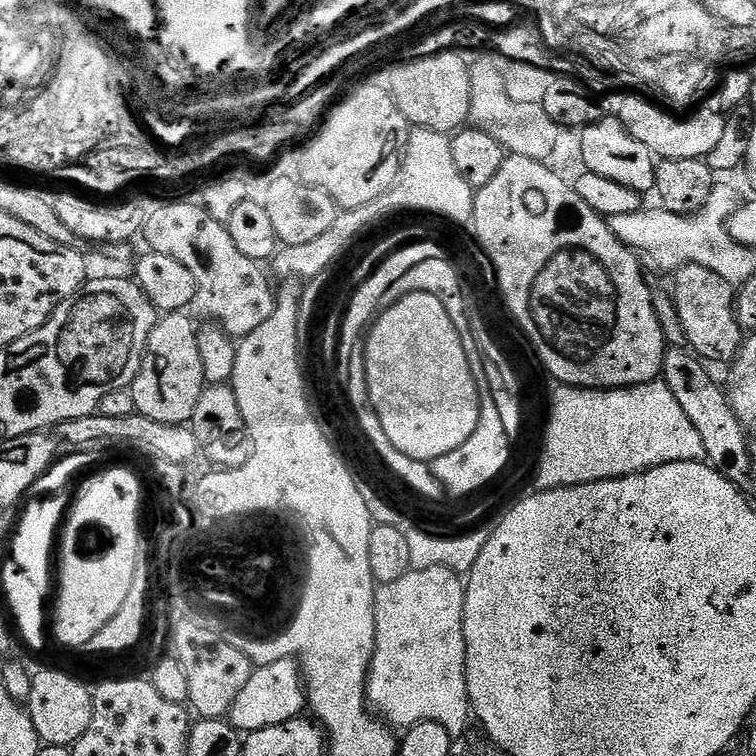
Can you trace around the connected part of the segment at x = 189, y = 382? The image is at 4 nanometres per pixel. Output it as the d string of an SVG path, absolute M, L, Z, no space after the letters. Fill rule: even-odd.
M170 312L157 319L154 330L150 330L150 338L146 342L146 350L138 374L130 385L134 406L139 415L163 424L187 425L191 421L194 406L198 406L198 398L206 387L202 374L202 358L198 354L197 331L197 325L192 325L191 318L184 312Z

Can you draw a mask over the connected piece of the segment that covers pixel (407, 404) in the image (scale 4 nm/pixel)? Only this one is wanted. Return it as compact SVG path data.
M424 292L411 293L385 307L367 329L362 353L365 356L369 402L378 414L378 422L382 422L382 430L386 430L386 438L390 438L392 445L402 450L402 454L431 462L456 450L470 438L478 423L482 389L471 374L458 330L438 298Z

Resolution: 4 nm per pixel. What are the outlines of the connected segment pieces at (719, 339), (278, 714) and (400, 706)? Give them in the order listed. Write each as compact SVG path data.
M684 264L675 269L670 286L672 302L677 308L682 329L688 339L688 347L697 357L705 361L725 360L731 362L740 352L740 345L746 339L746 333L741 328L736 317L736 292L726 278L718 278L714 270L706 270L706 266Z
M295 659L269 660L253 667L250 682L242 686L242 694L234 702L226 717L229 724L241 734L254 730L266 730L266 726L278 726L301 715L306 708L306 685L302 669Z
M427 568L407 572L398 582L381 584L374 602L376 641L368 674L368 703L393 729L407 730L422 722L434 722L459 738L473 719L466 686L466 642L464 641L465 581L449 568Z

